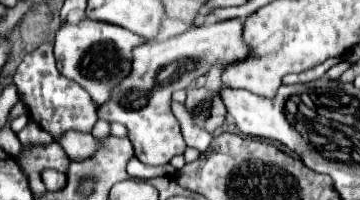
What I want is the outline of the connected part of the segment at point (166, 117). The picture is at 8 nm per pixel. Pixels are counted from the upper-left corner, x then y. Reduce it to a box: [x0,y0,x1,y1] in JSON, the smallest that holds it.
[99,19,249,165]

